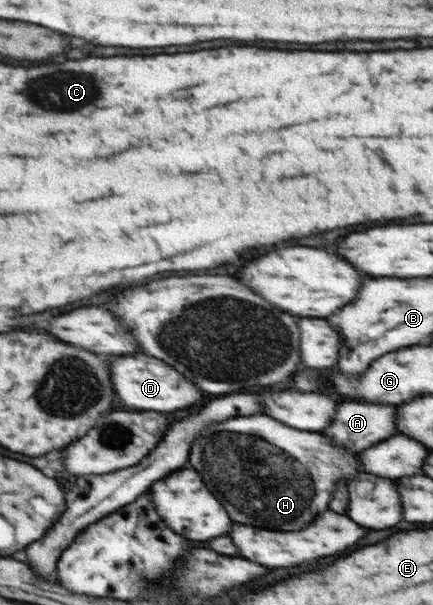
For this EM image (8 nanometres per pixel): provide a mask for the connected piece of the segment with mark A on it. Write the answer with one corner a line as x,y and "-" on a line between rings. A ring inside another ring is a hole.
341,403
335,409
335,419
323,435
331,437
337,445
343,445
351,451
363,451
381,439
387,439
395,433
395,417
397,409
393,405
375,405
375,403

